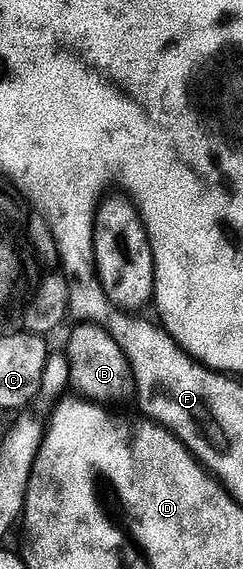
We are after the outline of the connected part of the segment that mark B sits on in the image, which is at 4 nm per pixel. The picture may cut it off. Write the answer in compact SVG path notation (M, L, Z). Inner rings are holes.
M78 324L69 337L69 383L78 398L100 407L117 407L132 402L137 396L135 375L127 355L115 343L115 339L101 326Z

